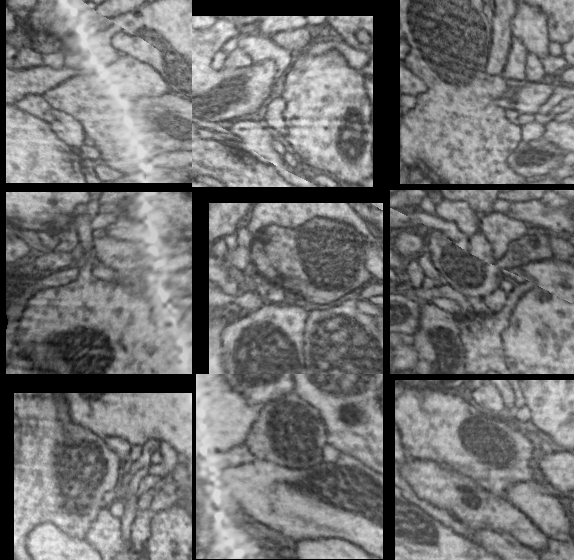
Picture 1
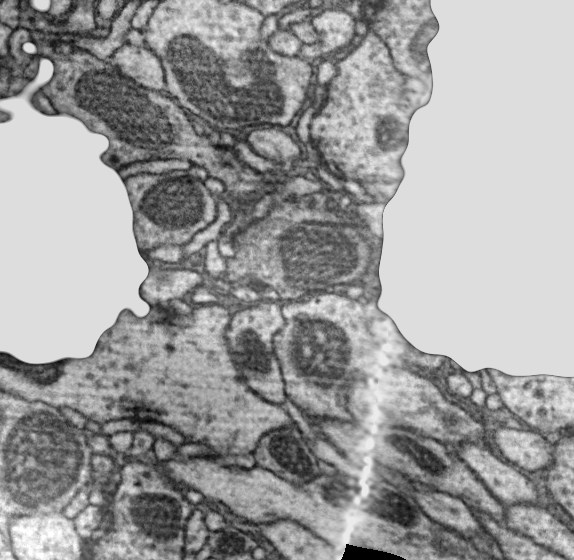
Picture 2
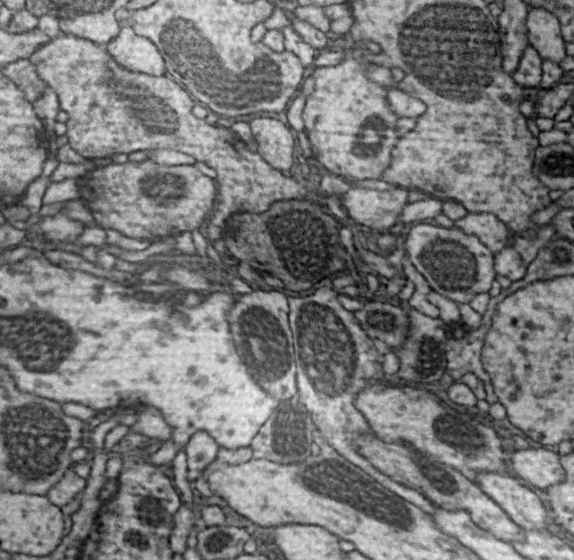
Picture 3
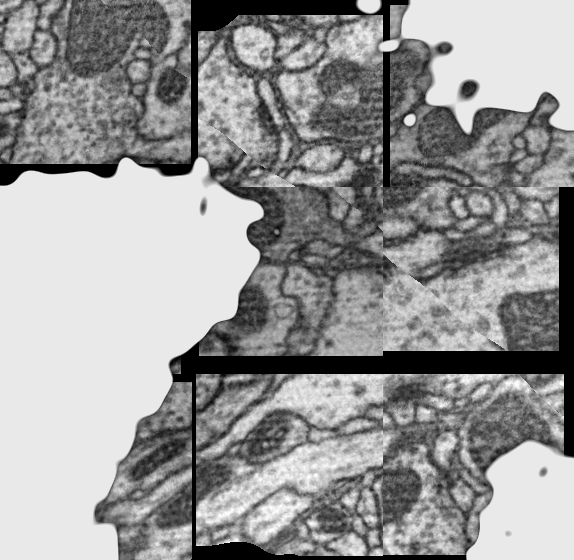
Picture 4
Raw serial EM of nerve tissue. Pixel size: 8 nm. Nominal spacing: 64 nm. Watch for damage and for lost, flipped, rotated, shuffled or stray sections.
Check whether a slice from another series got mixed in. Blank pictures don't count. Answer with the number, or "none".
none

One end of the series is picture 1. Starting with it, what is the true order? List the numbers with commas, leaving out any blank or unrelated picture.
1, 3, 2, 4

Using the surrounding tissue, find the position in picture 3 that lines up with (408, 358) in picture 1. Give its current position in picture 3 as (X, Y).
(386, 363)

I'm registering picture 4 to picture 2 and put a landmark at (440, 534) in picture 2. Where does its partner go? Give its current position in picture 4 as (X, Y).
(128, 541)

